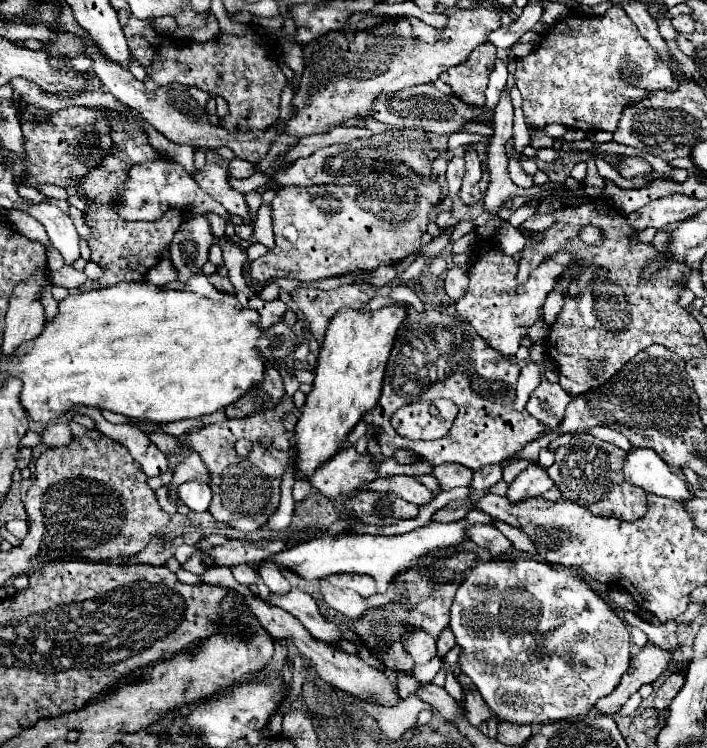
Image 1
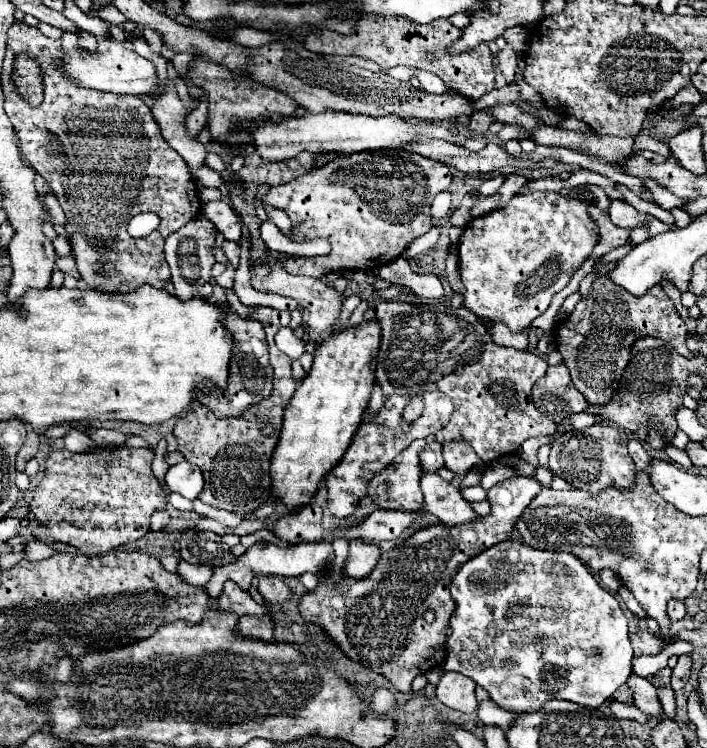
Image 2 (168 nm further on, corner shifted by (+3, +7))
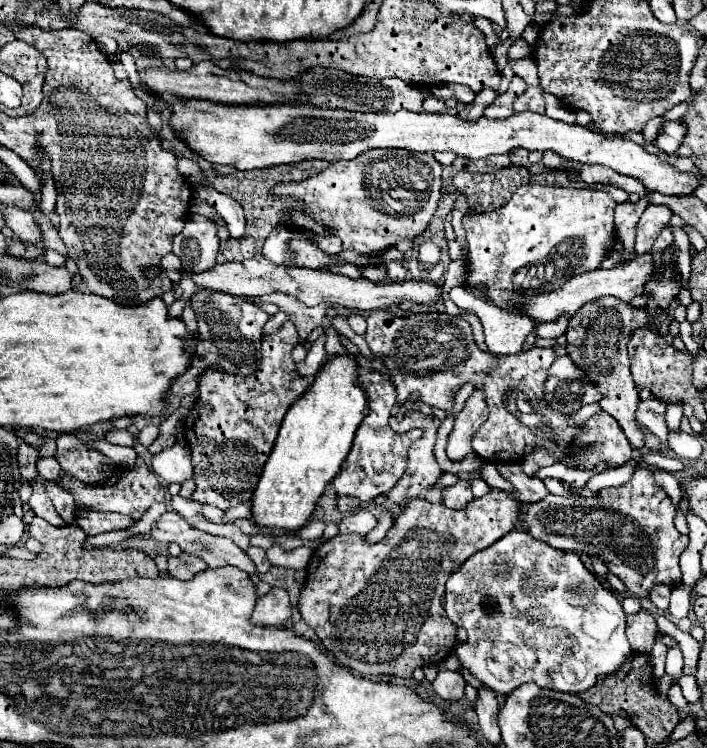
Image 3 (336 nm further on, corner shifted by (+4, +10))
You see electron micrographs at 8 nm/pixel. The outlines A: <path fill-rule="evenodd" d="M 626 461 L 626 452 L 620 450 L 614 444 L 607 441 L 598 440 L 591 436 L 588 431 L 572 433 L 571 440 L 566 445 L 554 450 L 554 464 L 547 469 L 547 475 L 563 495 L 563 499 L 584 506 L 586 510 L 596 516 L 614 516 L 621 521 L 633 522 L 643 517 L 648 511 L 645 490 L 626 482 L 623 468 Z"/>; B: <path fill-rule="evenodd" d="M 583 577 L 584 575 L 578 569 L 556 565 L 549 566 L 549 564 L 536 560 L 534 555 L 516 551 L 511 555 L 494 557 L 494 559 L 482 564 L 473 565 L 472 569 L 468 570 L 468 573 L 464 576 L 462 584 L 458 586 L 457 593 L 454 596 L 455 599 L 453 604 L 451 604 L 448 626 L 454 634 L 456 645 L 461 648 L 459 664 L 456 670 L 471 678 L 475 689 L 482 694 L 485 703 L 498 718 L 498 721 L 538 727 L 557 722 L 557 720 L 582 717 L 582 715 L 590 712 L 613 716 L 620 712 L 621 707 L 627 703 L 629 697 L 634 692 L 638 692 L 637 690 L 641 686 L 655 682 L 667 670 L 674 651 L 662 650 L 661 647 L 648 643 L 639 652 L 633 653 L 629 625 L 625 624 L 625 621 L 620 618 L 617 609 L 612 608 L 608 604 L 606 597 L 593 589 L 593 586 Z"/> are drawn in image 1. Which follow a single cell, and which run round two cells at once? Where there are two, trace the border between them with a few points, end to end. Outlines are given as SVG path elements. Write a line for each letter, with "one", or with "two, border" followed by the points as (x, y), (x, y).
A: one
B: two, border (633, 653), (616, 686), (595, 704), (593, 711)

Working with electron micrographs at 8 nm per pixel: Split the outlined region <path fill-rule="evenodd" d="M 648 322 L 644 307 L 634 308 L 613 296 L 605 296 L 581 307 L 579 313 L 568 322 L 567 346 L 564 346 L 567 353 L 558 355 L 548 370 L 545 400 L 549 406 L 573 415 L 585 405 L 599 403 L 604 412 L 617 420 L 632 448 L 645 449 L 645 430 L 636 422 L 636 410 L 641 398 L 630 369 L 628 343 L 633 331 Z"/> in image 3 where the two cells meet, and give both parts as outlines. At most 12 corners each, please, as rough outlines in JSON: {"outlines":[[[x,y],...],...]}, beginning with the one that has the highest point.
{"outlines":[[[605,296],[569,319],[571,360],[602,392],[601,409],[645,449],[630,369],[644,307]],[[566,353],[549,367],[545,400],[573,415],[602,392]]]}

